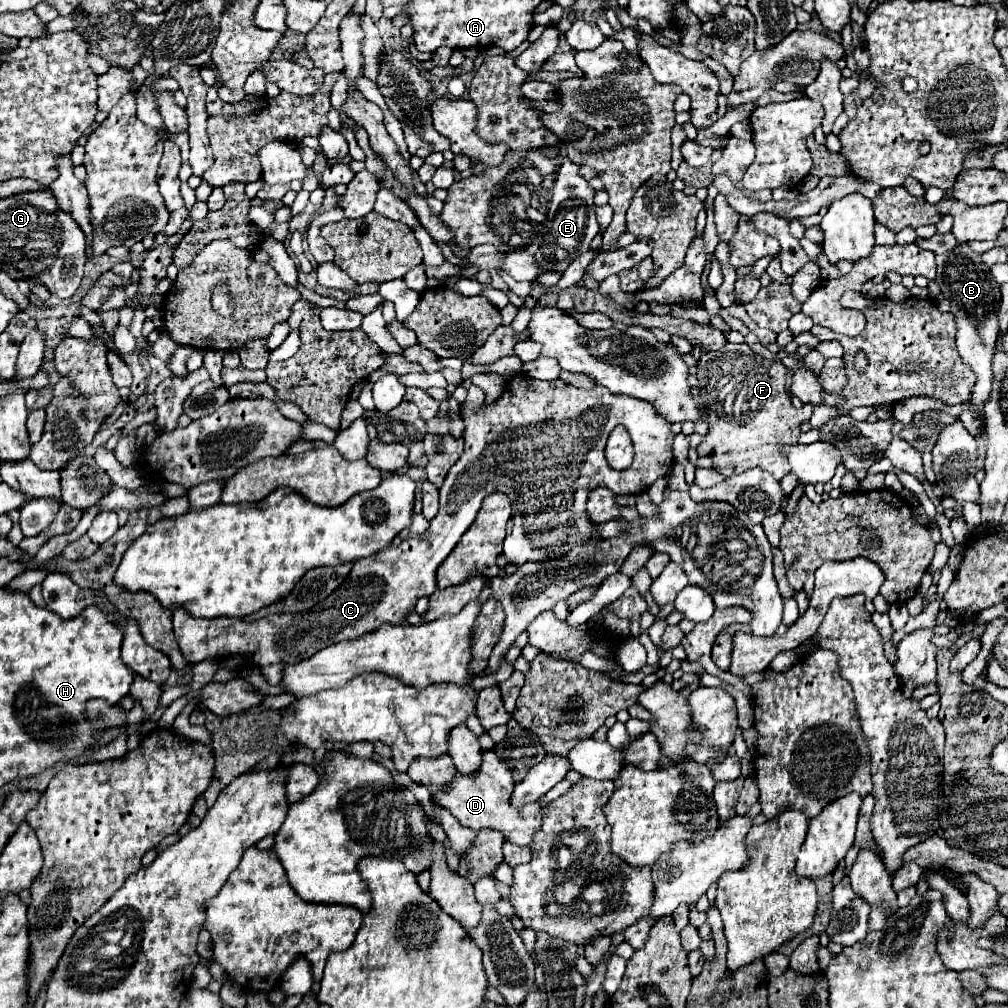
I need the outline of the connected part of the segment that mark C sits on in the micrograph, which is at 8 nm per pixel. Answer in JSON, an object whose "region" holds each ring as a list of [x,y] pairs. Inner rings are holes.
{"region":[[[516,374],[516,378],[508,382],[504,394],[492,404],[484,404],[482,390],[478,386],[470,386],[468,400],[466,404],[462,404],[460,414],[466,424],[466,448],[462,458],[450,468],[444,486],[440,488],[440,512],[430,522],[430,528],[424,532],[424,536],[404,540],[400,546],[388,546],[386,550],[366,560],[358,560],[352,566],[348,580],[344,580],[344,584],[322,602],[322,610],[314,610],[308,614],[270,614],[256,622],[246,622],[242,618],[206,620],[194,618],[182,608],[176,610],[174,634],[184,658],[190,664],[198,664],[208,658],[218,660],[230,656],[250,656],[252,664],[260,668],[266,682],[276,686],[282,680],[284,664],[296,664],[316,654],[320,648],[326,648],[328,644],[360,638],[364,636],[364,632],[374,632],[382,624],[404,624],[406,612],[416,606],[416,600],[420,596],[430,596],[436,590],[436,570],[454,550],[468,526],[474,522],[484,500],[484,490],[502,490],[512,500],[512,518],[504,540],[504,556],[508,558],[508,562],[522,566],[524,562],[546,562],[552,558],[560,558],[572,546],[596,542],[596,538],[588,538],[588,534],[594,530],[594,524],[586,516],[586,498],[594,488],[604,486],[616,494],[638,494],[650,488],[658,478],[666,476],[674,464],[674,434],[670,430],[670,424],[662,416],[656,416],[654,406],[650,402],[628,396],[612,396],[604,386],[582,390],[562,382],[560,378],[552,382],[542,382],[532,380],[524,374]],[[620,424],[628,430],[634,446],[634,460],[626,470],[610,468],[604,456],[606,440],[610,432]]]}

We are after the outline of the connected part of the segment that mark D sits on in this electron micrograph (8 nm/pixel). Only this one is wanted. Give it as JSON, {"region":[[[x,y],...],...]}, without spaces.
{"region":[[[482,752],[484,762],[474,776],[456,776],[456,780],[450,784],[446,792],[436,796],[438,804],[448,808],[462,826],[468,826],[472,830],[500,830],[508,842],[518,844],[518,846],[530,846],[534,832],[540,830],[542,824],[542,812],[546,804],[526,804],[524,808],[512,808],[510,806],[510,796],[514,792],[514,776],[512,770],[494,754],[494,752]]]}

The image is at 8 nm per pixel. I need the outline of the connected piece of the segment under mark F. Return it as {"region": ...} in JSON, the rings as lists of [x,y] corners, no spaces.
{"region":[[[726,344],[722,350],[706,352],[700,358],[696,376],[702,380],[698,402],[704,406],[706,412],[716,412],[710,416],[710,432],[704,436],[702,444],[698,446],[698,454],[710,456],[712,468],[724,476],[740,474],[740,472],[746,472],[748,468],[758,466],[774,474],[778,480],[782,480],[790,472],[790,468],[780,448],[788,444],[798,444],[798,436],[802,434],[800,424],[809,422],[813,411],[811,404],[804,404],[800,412],[792,408],[792,402],[788,400],[786,386],[784,386],[784,380],[786,380],[784,364],[778,360],[762,358],[748,344]]]}

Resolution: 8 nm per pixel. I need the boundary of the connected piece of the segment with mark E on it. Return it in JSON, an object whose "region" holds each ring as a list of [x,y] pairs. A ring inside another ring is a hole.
{"region":[[[488,56],[482,66],[474,70],[468,94],[480,112],[478,134],[488,142],[500,140],[512,148],[498,168],[488,168],[484,176],[472,176],[452,184],[440,216],[452,228],[456,244],[466,250],[480,244],[494,244],[504,250],[524,250],[540,256],[540,268],[564,272],[576,256],[590,248],[592,238],[600,230],[594,204],[596,190],[580,176],[580,166],[568,160],[568,152],[564,152],[560,138],[540,124],[544,112],[526,104],[520,86],[530,78],[532,76],[522,72],[510,56]],[[534,174],[542,184],[542,190],[538,190],[538,196],[542,194],[542,216],[536,220],[524,216],[524,212],[514,206],[514,196],[510,196],[510,190],[516,184],[524,182],[528,190],[530,186],[534,188]],[[566,202],[584,202],[584,210],[582,206],[566,208]]]}

